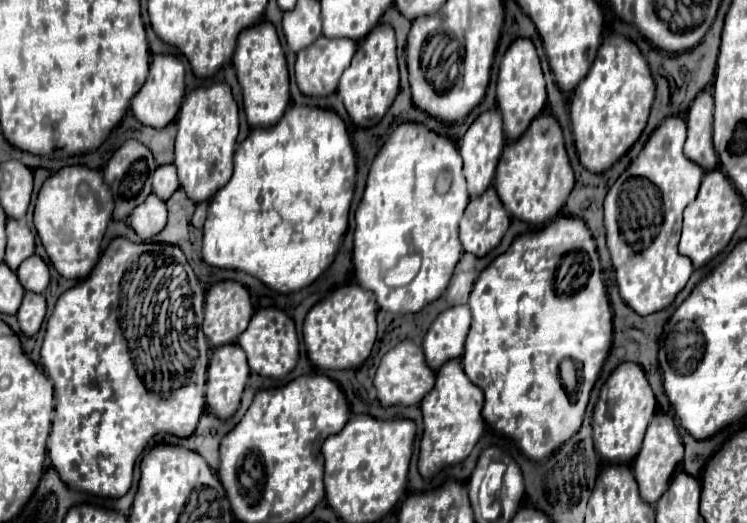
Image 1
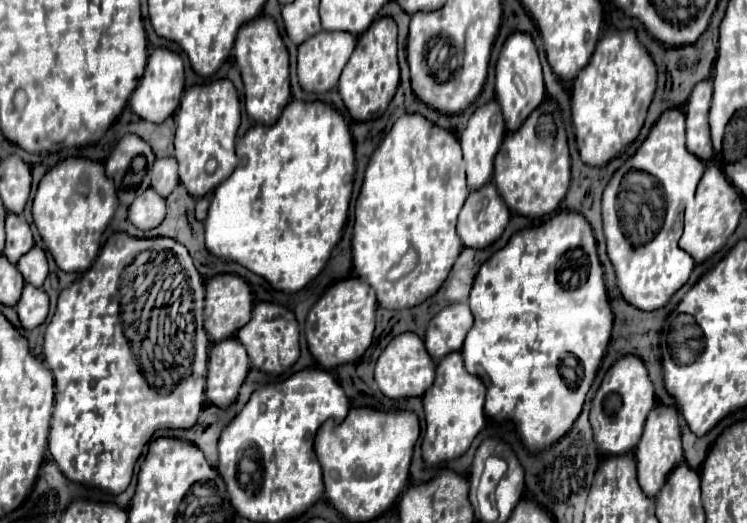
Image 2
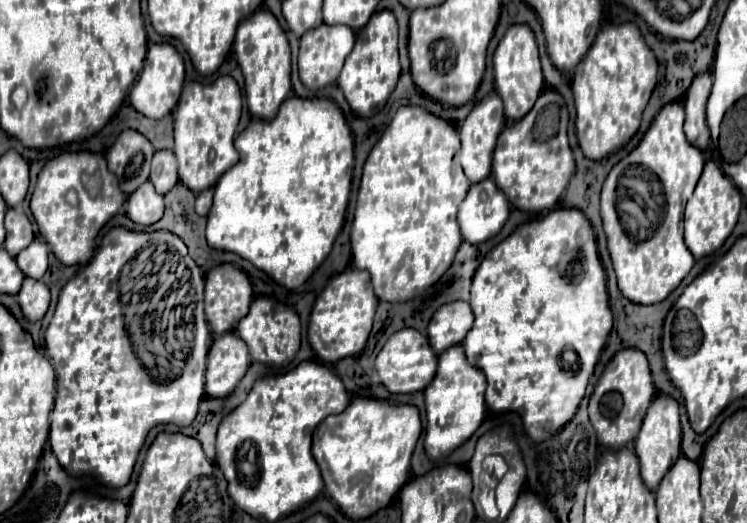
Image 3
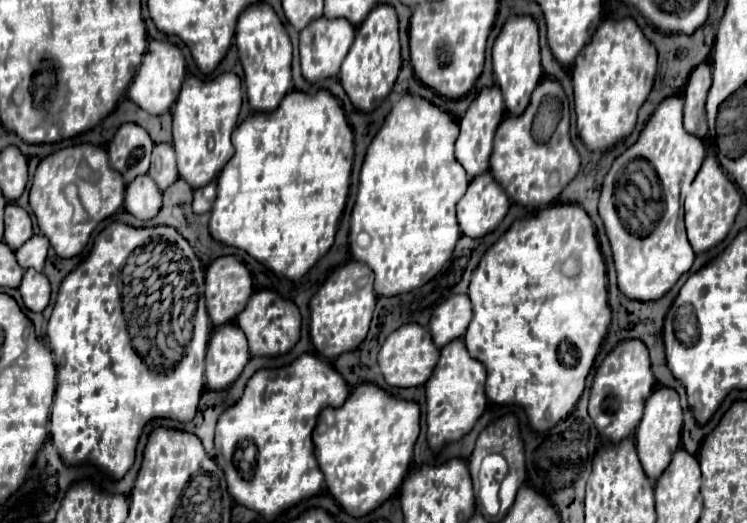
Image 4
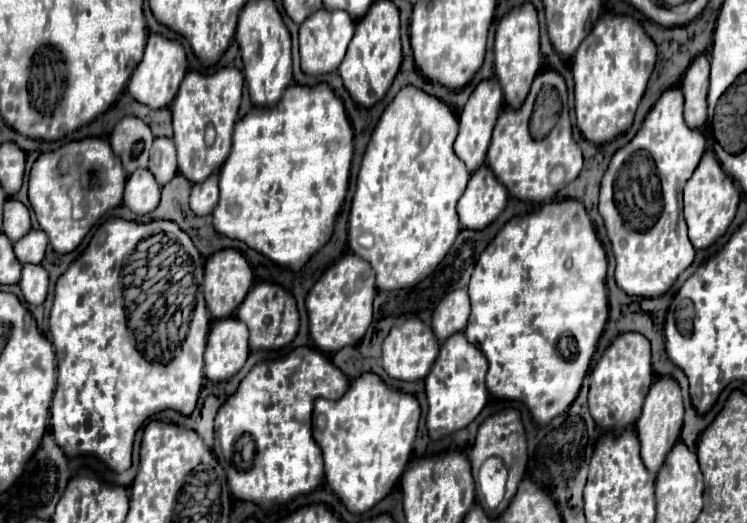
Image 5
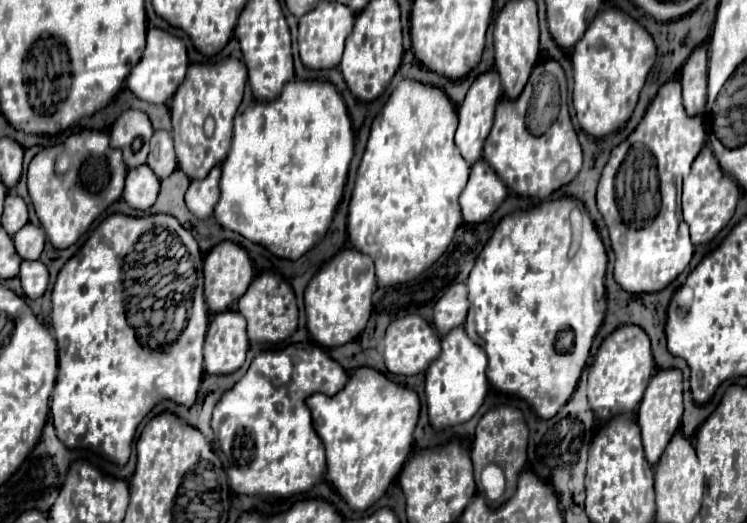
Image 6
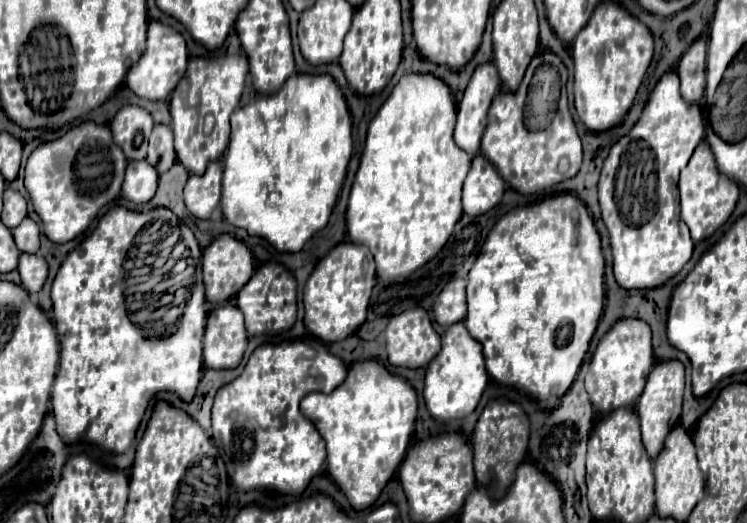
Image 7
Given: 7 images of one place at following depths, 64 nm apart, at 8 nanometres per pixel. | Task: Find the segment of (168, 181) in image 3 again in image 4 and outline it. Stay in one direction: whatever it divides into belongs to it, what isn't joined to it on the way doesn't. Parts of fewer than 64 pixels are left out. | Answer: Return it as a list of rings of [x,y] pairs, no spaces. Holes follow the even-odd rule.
[[[154,144],[152,150],[152,164],[148,174],[152,180],[158,184],[160,190],[166,190],[172,182],[178,180],[178,170],[176,170],[176,154],[172,144]]]

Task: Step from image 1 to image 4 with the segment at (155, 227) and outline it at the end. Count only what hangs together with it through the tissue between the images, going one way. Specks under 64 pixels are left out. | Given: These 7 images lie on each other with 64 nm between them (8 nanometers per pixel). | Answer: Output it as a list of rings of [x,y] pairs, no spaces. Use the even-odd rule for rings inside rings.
[[[144,174],[136,176],[132,184],[126,186],[126,198],[124,198],[124,208],[140,218],[140,220],[150,220],[158,214],[162,206],[162,192],[156,188],[156,182]]]

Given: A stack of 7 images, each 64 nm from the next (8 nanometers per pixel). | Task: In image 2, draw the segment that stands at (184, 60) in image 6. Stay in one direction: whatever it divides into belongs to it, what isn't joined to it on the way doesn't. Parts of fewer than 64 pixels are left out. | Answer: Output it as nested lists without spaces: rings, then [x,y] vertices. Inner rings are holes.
[[[154,48],[150,58],[148,58],[144,76],[140,78],[140,84],[136,86],[136,92],[132,92],[132,96],[130,96],[130,108],[140,118],[160,124],[176,112],[176,108],[180,104],[182,90],[184,90],[184,64],[182,64],[182,58],[176,52],[168,50],[168,48]]]

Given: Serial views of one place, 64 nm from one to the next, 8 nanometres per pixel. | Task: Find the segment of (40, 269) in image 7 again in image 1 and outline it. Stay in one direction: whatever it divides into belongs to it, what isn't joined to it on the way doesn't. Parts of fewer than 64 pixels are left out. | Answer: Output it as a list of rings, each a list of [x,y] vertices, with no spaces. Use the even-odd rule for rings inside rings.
[[[26,292],[16,316],[18,316],[20,330],[28,336],[34,336],[40,330],[46,316],[46,298],[42,294],[32,296],[32,292]]]

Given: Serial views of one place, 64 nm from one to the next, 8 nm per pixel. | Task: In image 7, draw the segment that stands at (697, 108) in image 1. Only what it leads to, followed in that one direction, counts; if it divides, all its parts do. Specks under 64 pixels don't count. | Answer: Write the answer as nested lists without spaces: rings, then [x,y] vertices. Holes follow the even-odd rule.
[[[694,40],[692,48],[684,52],[684,56],[678,60],[678,76],[680,76],[680,92],[686,102],[702,102],[704,98],[704,78],[706,70],[706,40]]]

